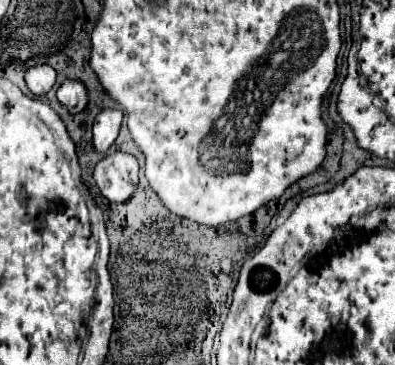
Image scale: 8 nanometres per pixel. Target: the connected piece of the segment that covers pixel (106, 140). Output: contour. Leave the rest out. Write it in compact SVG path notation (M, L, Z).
M108 109L102 111L96 119L94 119L94 149L102 155L108 153L108 149L114 145L118 131L120 131L120 123L122 123L122 111L118 109Z

